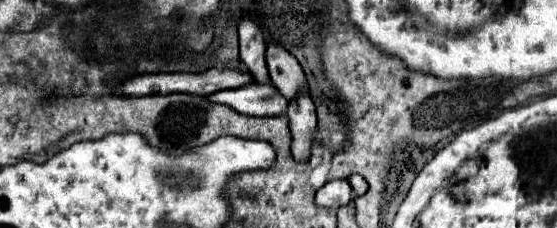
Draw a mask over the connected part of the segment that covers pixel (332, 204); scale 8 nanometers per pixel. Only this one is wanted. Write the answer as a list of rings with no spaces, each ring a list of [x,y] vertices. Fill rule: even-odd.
[[[333,180],[327,182],[323,188],[317,190],[315,204],[321,208],[341,208],[353,200],[351,186],[347,180]]]

